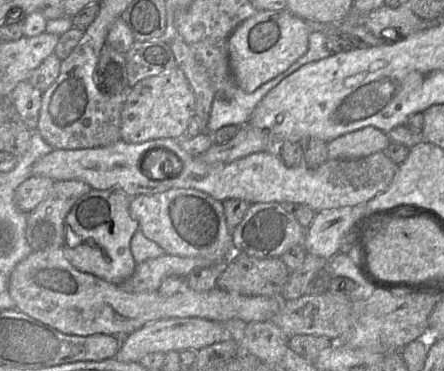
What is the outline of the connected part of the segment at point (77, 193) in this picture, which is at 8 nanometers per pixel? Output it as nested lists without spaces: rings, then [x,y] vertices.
[[[79,180],[55,181],[48,197],[31,212],[27,213],[26,240],[34,252],[64,245],[64,224],[73,205],[92,187]]]

